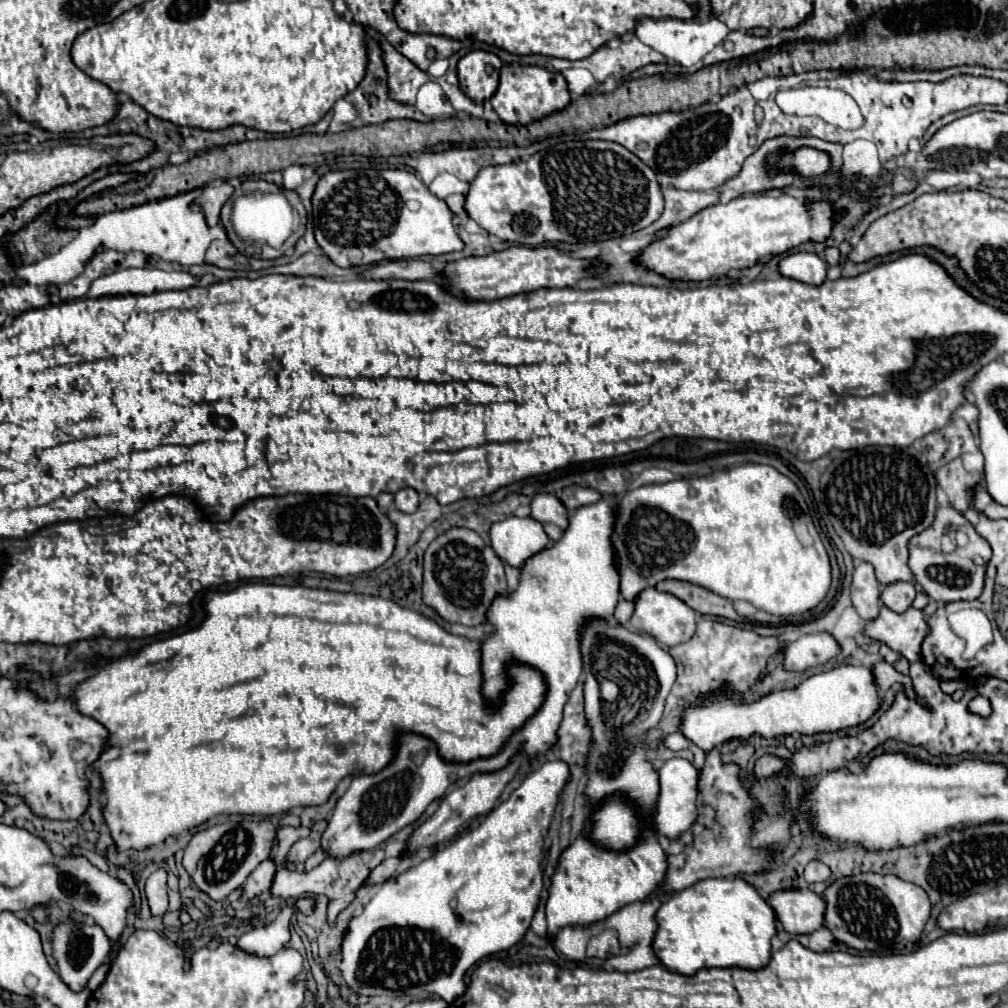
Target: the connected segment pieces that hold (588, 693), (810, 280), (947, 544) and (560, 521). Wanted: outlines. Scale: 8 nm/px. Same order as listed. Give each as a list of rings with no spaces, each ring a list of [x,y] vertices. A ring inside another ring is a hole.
[[[590,618],[582,630],[580,630],[580,652],[582,652],[582,664],[584,664],[584,700],[586,700],[586,718],[592,726],[592,736],[594,744],[590,748],[588,756],[588,776],[590,782],[586,786],[586,794],[598,802],[606,798],[608,794],[622,792],[628,794],[628,798],[640,808],[644,816],[652,814],[654,802],[658,798],[658,774],[652,768],[650,762],[646,762],[646,742],[642,736],[654,728],[664,712],[664,700],[676,680],[676,664],[674,658],[652,638],[652,636],[642,636],[632,632],[630,628],[618,624],[608,618]],[[602,680],[612,680],[620,688],[620,696],[614,704],[608,704],[600,696],[600,682]]]
[[[796,252],[786,256],[780,262],[780,272],[786,278],[794,278],[812,286],[820,286],[826,280],[828,264],[816,254],[810,252]]]
[[[940,506],[932,528],[912,538],[910,570],[924,592],[936,602],[976,600],[984,590],[986,564],[992,556],[988,542],[974,530],[974,526],[952,506]]]
[[[536,494],[532,504],[532,518],[542,524],[556,524],[558,528],[568,528],[568,510],[554,494]]]

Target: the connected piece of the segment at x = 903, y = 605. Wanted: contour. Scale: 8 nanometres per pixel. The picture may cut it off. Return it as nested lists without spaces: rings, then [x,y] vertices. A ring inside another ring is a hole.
[[[896,582],[892,586],[884,586],[880,594],[882,604],[886,604],[892,612],[898,612],[898,614],[906,612],[912,606],[914,598],[916,598],[916,590],[912,582]]]

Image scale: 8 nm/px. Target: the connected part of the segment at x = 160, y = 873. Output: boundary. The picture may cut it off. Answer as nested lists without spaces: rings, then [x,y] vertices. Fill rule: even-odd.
[[[156,870],[148,878],[146,898],[154,916],[162,916],[168,910],[168,894],[166,894],[166,870]]]

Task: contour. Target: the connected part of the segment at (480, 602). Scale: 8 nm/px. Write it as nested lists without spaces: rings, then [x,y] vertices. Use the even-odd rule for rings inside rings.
[[[452,528],[444,532],[440,538],[436,538],[426,554],[424,554],[424,586],[422,586],[424,602],[432,606],[446,622],[450,624],[464,624],[464,626],[480,626],[486,624],[486,614],[490,604],[496,596],[506,596],[506,576],[504,576],[504,564],[492,550],[492,546],[480,538],[472,530],[464,528]]]

